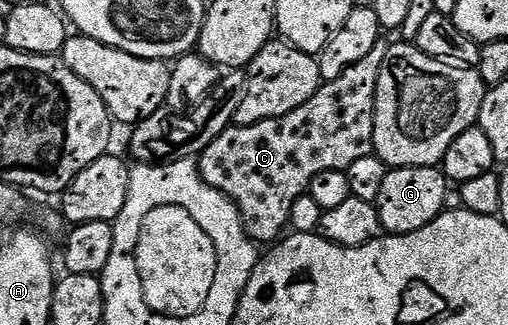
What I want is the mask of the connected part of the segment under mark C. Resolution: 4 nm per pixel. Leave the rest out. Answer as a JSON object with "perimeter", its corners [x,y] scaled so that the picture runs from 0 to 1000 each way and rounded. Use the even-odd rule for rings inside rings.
{"perimeter":[[[742,135],[730,169],[722,169],[722,182],[675,218],[667,243],[638,252],[632,274],[620,292],[612,292],[604,317],[596,317],[596,329],[581,329],[581,342],[565,354],[518,366],[510,378],[492,385],[461,378],[396,468],[392,523],[398,548],[465,622],[500,745],[543,745],[571,702],[575,640],[593,603],[606,597],[608,566],[620,551],[620,538],[654,520],[683,526],[691,502],[699,502],[699,489],[736,480],[738,280],[746,255],[746,218],[762,182],[764,154],[764,135]]]}

